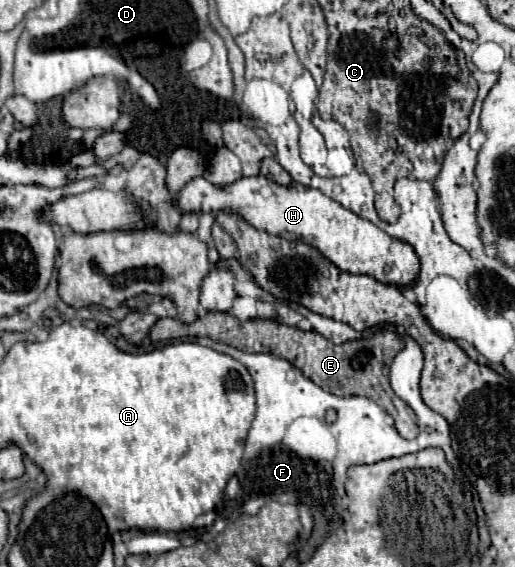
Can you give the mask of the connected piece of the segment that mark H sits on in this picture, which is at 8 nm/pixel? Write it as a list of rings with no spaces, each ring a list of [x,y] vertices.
[[[259,174],[241,178],[225,188],[217,188],[199,176],[193,178],[177,194],[177,204],[181,212],[239,212],[251,226],[287,240],[303,240],[305,244],[325,254],[325,258],[329,258],[339,270],[351,274],[367,274],[381,284],[405,288],[413,286],[419,276],[421,264],[417,252],[409,246],[409,242],[389,238],[389,234],[385,234],[373,222],[353,214],[323,192],[295,182],[289,186],[279,186]]]

